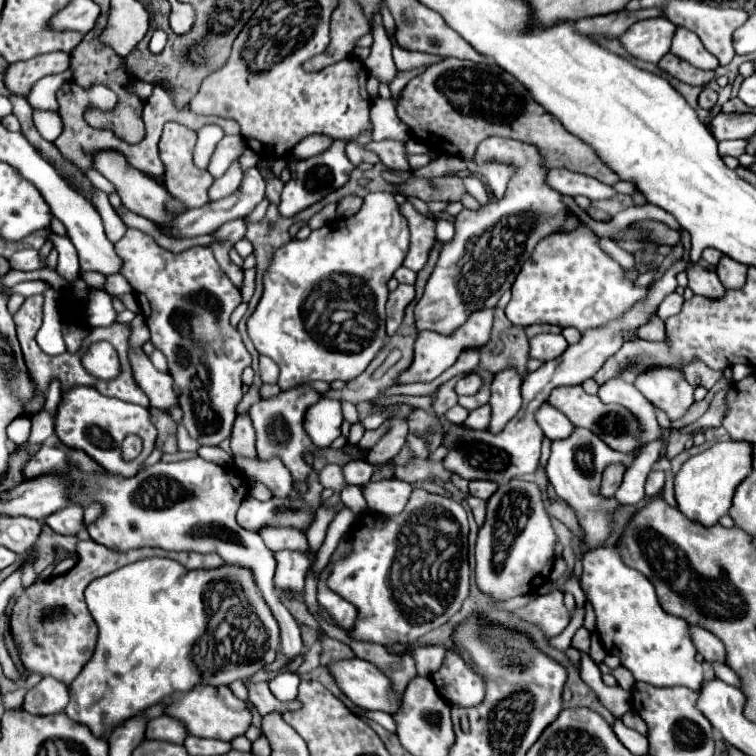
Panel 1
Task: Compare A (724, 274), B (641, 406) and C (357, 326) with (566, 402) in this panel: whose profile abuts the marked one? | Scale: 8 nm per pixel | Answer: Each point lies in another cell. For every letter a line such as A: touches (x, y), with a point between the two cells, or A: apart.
A: apart
B: touches (627, 409)
C: apart

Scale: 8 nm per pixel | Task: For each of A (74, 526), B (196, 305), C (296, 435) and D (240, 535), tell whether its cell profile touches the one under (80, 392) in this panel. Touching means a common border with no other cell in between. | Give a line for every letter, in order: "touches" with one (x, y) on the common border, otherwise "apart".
A: apart
B: apart
C: apart
D: touches (132, 475)

